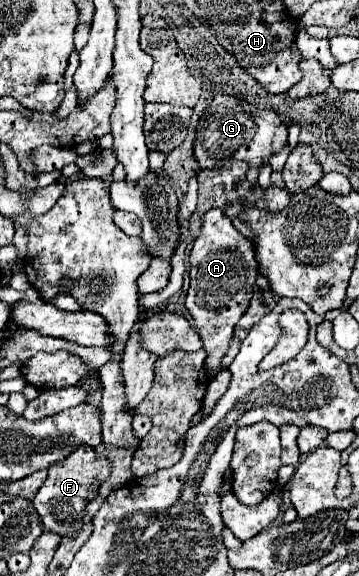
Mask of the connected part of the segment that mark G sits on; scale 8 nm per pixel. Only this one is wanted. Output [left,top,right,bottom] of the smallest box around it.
[195,95,287,183]

